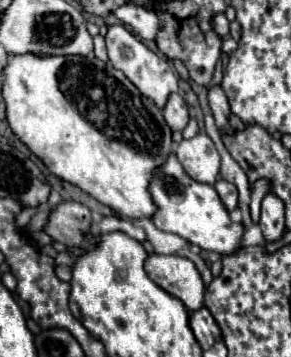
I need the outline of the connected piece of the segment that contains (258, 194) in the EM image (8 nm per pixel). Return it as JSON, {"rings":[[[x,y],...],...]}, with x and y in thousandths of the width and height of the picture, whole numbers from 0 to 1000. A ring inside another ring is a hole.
{"rings":[[[880,504],[863,535],[859,602],[866,622],[887,627],[893,616],[893,566],[900,555],[928,538],[928,510],[921,504]]]}

